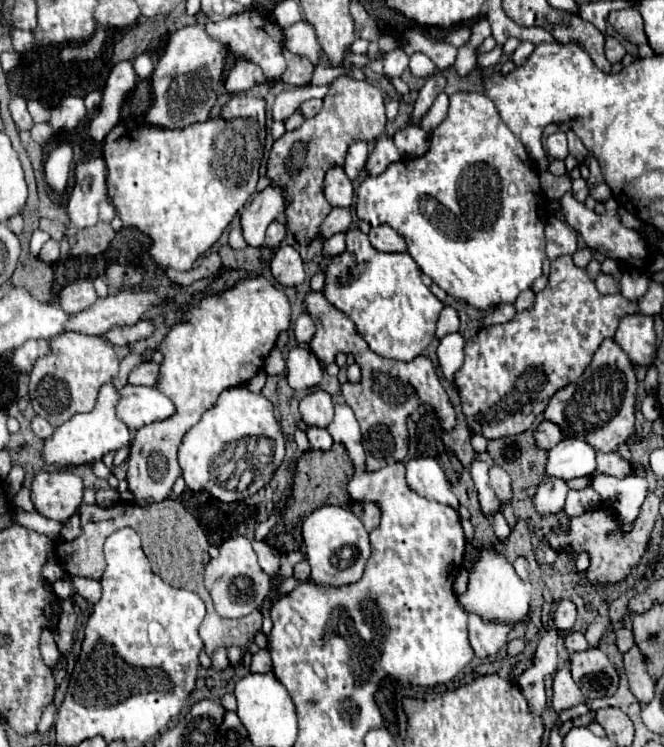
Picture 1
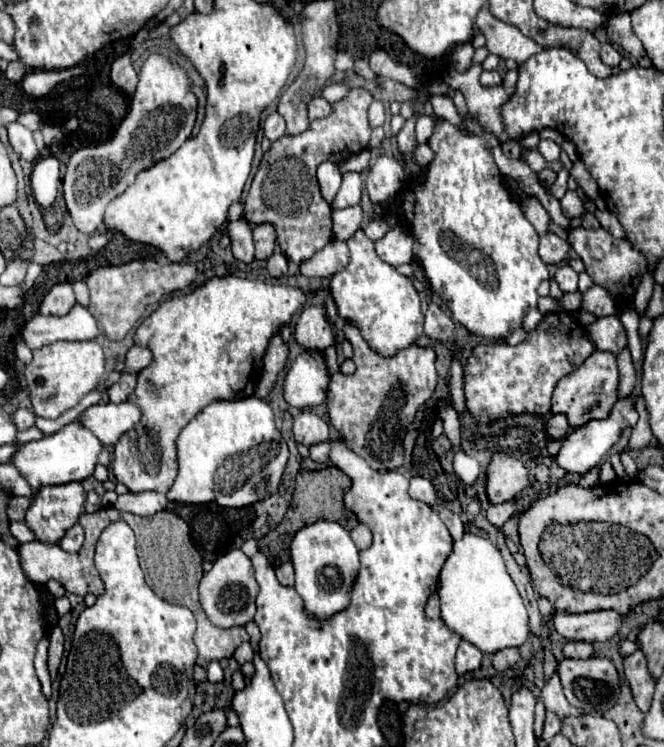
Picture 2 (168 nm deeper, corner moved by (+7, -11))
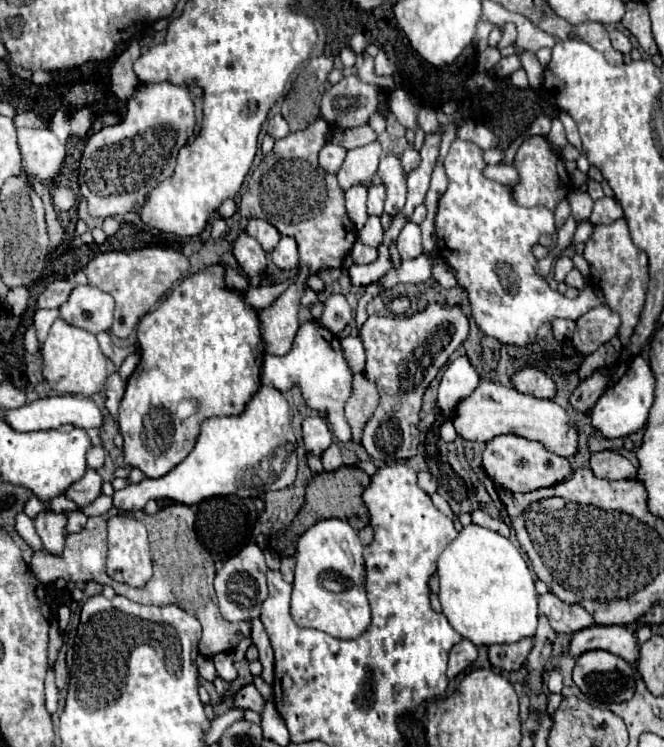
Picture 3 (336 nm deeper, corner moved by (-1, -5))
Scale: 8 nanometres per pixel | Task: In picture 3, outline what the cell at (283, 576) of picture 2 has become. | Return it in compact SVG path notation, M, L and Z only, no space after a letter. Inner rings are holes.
M287 556L281 560L281 574L287 582L293 582L293 574L295 574L295 556Z

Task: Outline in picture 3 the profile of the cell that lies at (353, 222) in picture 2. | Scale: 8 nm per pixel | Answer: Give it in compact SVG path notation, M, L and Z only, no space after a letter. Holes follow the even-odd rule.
M371 184L369 198L367 198L367 214L369 216L381 216L381 212L383 212L383 200L385 200L383 184Z

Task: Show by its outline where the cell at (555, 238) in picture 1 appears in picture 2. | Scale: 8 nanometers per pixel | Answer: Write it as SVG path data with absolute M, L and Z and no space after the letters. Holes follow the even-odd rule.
M547 232L541 236L539 240L539 256L545 264L559 264L567 258L567 252L569 252L569 242Z

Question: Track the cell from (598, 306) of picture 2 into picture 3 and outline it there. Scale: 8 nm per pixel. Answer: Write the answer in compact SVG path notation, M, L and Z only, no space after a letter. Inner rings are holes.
M453 140L447 158L445 158L445 170L449 176L447 192L439 198L439 210L435 218L435 230L437 230L437 246L439 256L447 258L449 270L457 278L457 286L467 292L469 304L471 304L471 316L479 330L487 336L497 338L503 344L513 346L527 346L535 340L535 332L543 322L549 322L551 318L567 318L567 320L579 320L585 312L597 306L605 306L605 296L601 290L593 290L588 286L577 298L566 298L553 292L547 284L547 280L537 272L537 258L533 256L533 246L539 244L541 234L555 234L555 218L553 212L545 206L535 208L523 208L513 200L513 194L507 186L489 180L483 176L487 162L483 160L483 150L467 140Z

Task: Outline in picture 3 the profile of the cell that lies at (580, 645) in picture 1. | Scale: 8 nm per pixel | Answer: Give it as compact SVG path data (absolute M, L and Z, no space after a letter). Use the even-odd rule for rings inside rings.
M591 626L573 634L571 640L571 656L579 658L579 654L587 650L607 650L611 654L621 656L627 662L635 662L639 656L637 638L629 632L627 626Z

